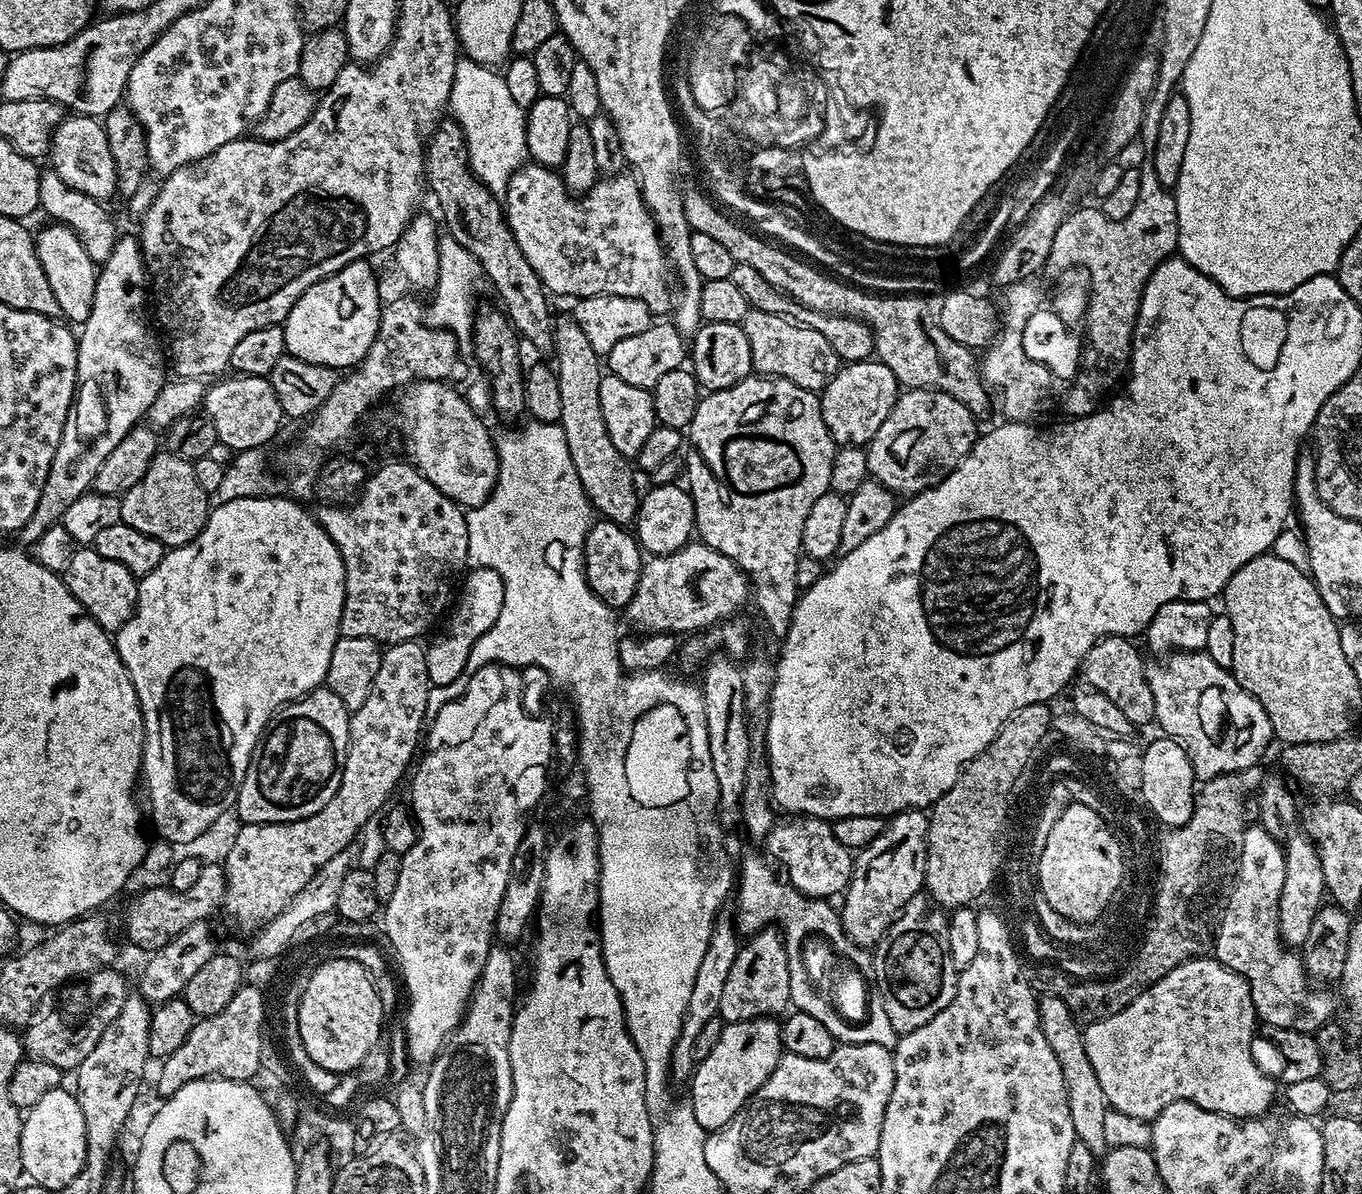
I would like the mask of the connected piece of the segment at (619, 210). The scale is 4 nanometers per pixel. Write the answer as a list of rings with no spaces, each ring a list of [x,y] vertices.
[[[528,162],[517,169],[516,173],[510,178],[508,189],[502,195],[502,207],[508,222],[508,228],[518,242],[518,250],[522,250],[522,254],[526,254],[526,262],[530,262],[530,266],[534,266],[534,274],[538,274],[538,278],[543,282],[545,289],[553,297],[568,298],[568,264],[670,264],[664,242],[660,239],[656,227],[656,220],[652,217],[651,210],[646,206],[644,196],[640,193],[640,182],[635,175],[621,174],[611,178],[600,178],[592,189],[577,198],[564,188],[564,179],[559,171],[544,168],[535,162]]]

